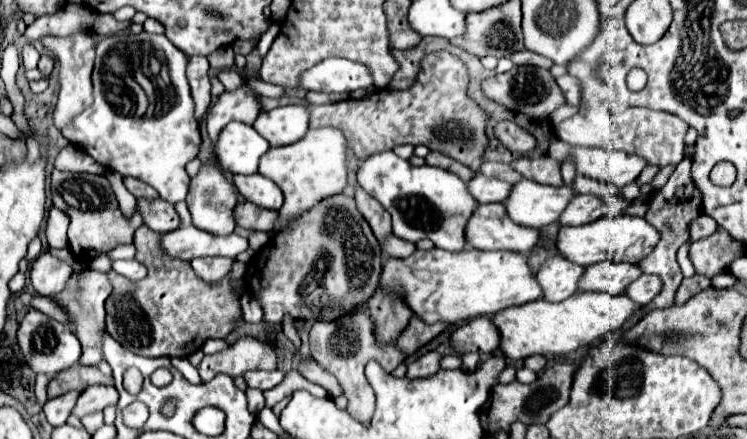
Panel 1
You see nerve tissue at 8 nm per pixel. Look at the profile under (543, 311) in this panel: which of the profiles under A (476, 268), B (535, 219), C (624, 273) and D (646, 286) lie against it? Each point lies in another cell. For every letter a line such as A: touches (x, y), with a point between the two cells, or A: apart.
A: touches (516, 305)
B: apart
C: touches (601, 292)
D: touches (633, 301)

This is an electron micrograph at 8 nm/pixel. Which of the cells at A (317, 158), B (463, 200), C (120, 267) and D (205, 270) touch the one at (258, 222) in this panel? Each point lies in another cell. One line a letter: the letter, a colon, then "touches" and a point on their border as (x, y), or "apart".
A: touches (277, 221)
B: apart
C: apart
D: apart

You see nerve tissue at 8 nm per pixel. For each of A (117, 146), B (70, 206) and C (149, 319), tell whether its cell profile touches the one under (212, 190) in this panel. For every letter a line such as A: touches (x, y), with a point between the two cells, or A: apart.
A: touches (188, 189)
B: apart
C: apart

